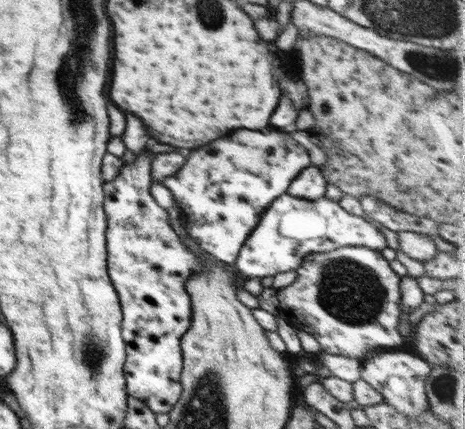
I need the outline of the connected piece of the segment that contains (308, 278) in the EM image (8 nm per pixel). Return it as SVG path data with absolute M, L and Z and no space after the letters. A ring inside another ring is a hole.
M340 247L326 253L312 253L296 269L297 277L289 286L277 290L279 309L286 320L298 330L310 333L320 344L321 350L332 355L343 355L362 360L376 354L374 349L380 347L398 347L404 342L398 325L400 325L401 277L396 274L380 250L367 247Z

